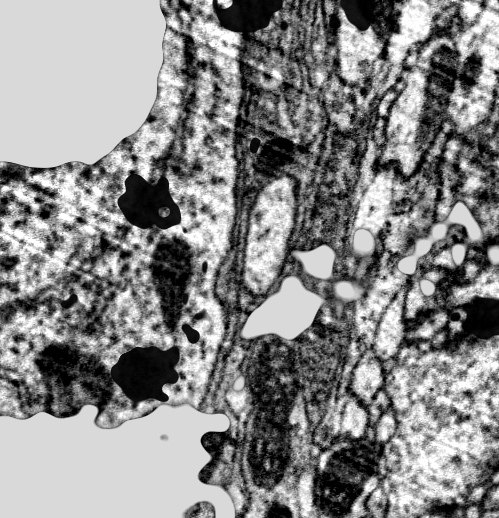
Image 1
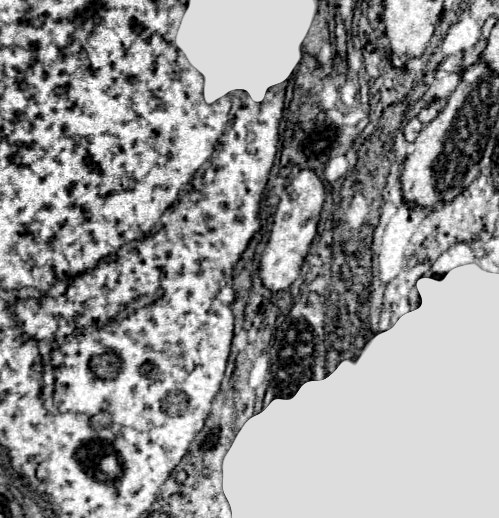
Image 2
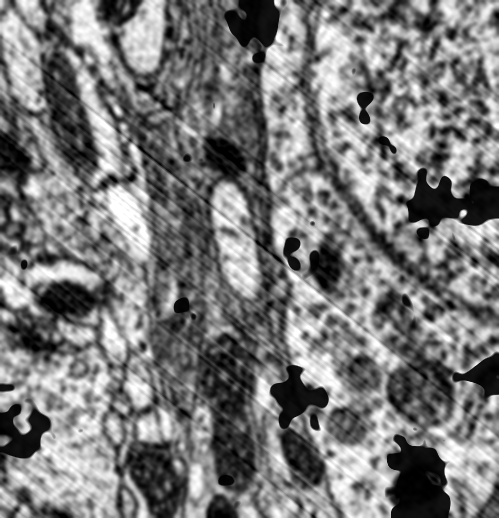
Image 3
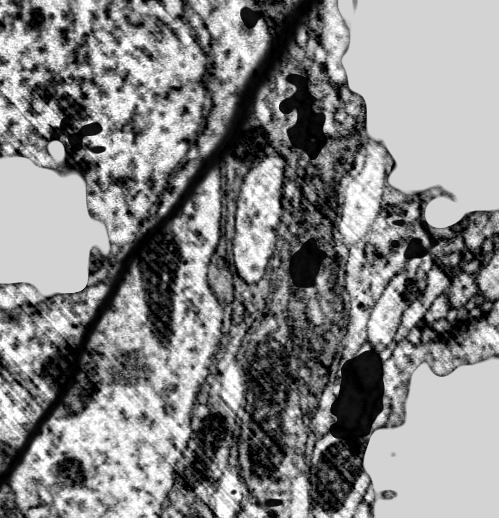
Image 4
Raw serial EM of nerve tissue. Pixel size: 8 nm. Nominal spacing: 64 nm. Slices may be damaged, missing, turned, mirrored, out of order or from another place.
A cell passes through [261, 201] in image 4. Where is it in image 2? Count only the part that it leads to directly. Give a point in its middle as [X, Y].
[297, 221]

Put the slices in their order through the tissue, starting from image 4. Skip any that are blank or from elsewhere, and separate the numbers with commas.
4, 1, 3, 2

